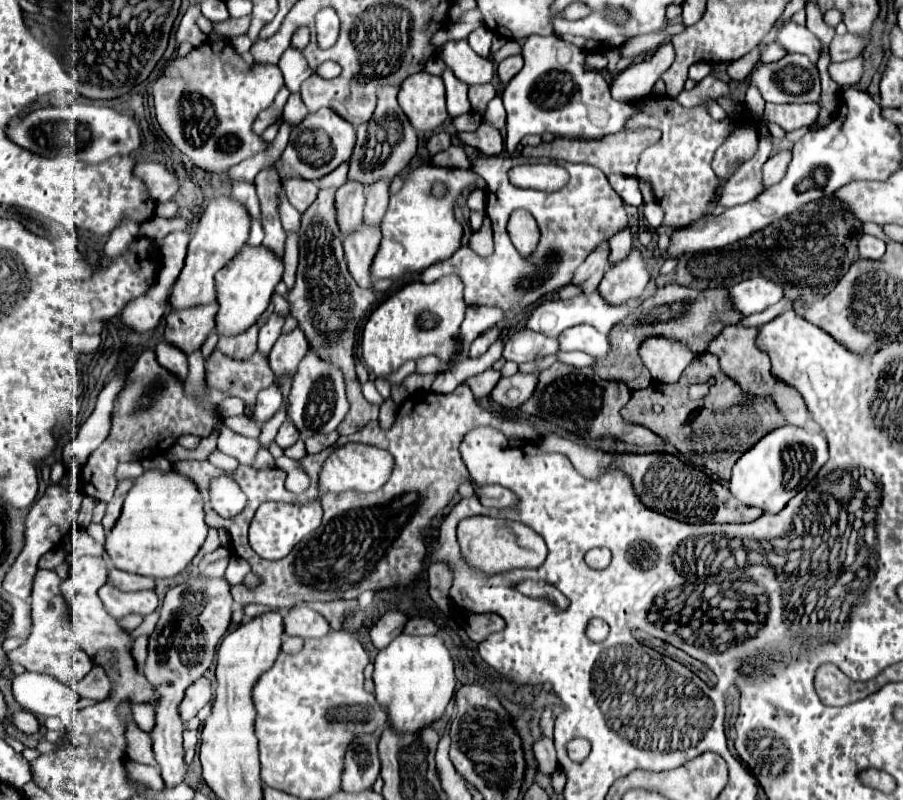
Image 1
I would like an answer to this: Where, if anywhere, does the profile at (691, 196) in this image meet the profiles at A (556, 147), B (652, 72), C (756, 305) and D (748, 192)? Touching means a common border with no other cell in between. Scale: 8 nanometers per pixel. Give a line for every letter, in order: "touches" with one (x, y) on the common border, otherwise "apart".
A: touches (650, 146)
B: touches (643, 98)
C: apart
D: touches (716, 192)

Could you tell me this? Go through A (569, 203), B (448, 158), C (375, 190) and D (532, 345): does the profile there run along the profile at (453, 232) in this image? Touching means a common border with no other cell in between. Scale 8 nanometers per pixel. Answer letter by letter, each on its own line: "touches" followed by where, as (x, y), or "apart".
A: touches (481, 176)
B: touches (449, 166)
C: touches (386, 209)
D: apart

